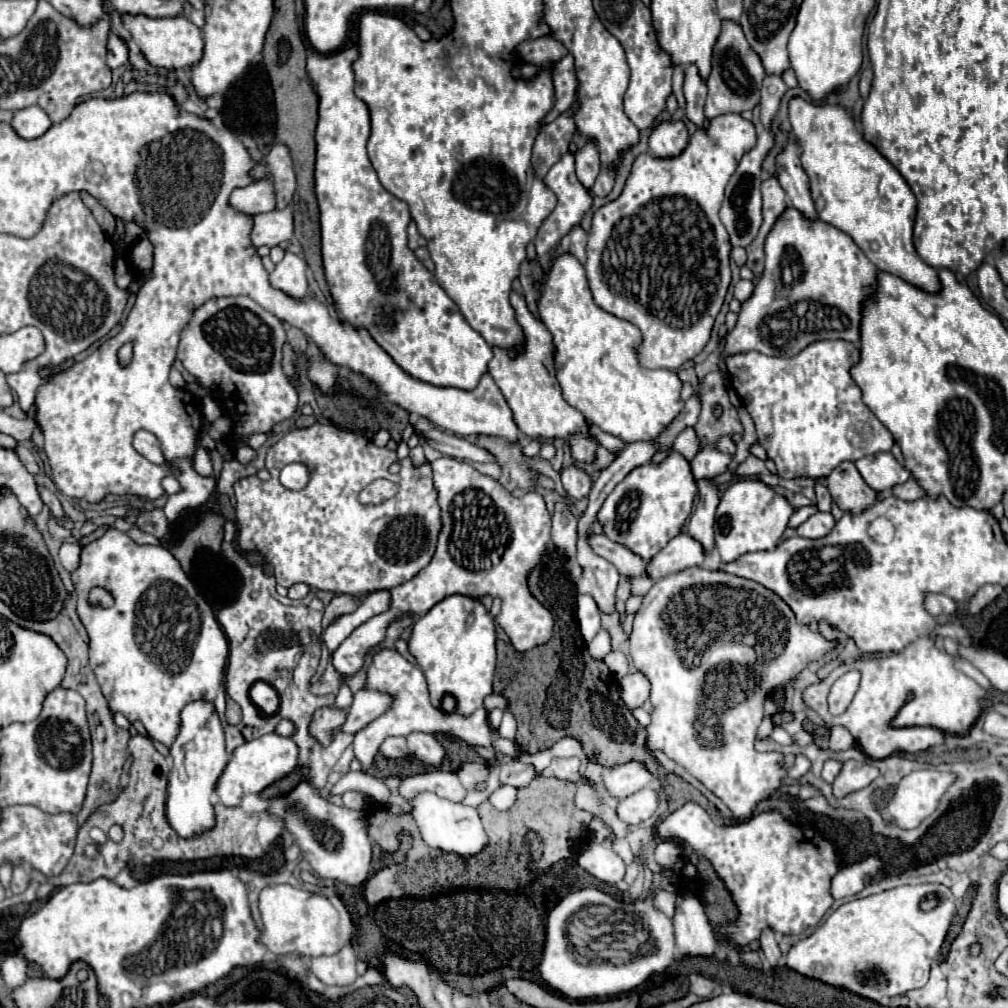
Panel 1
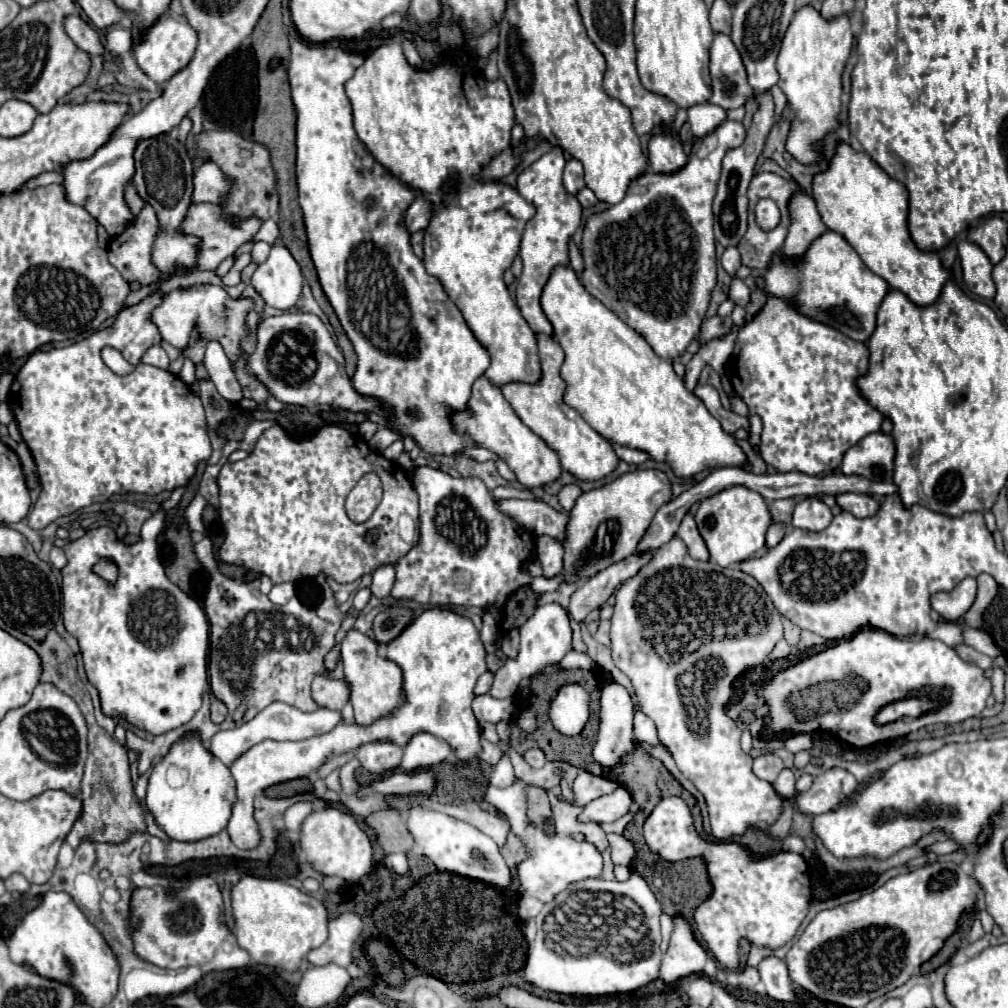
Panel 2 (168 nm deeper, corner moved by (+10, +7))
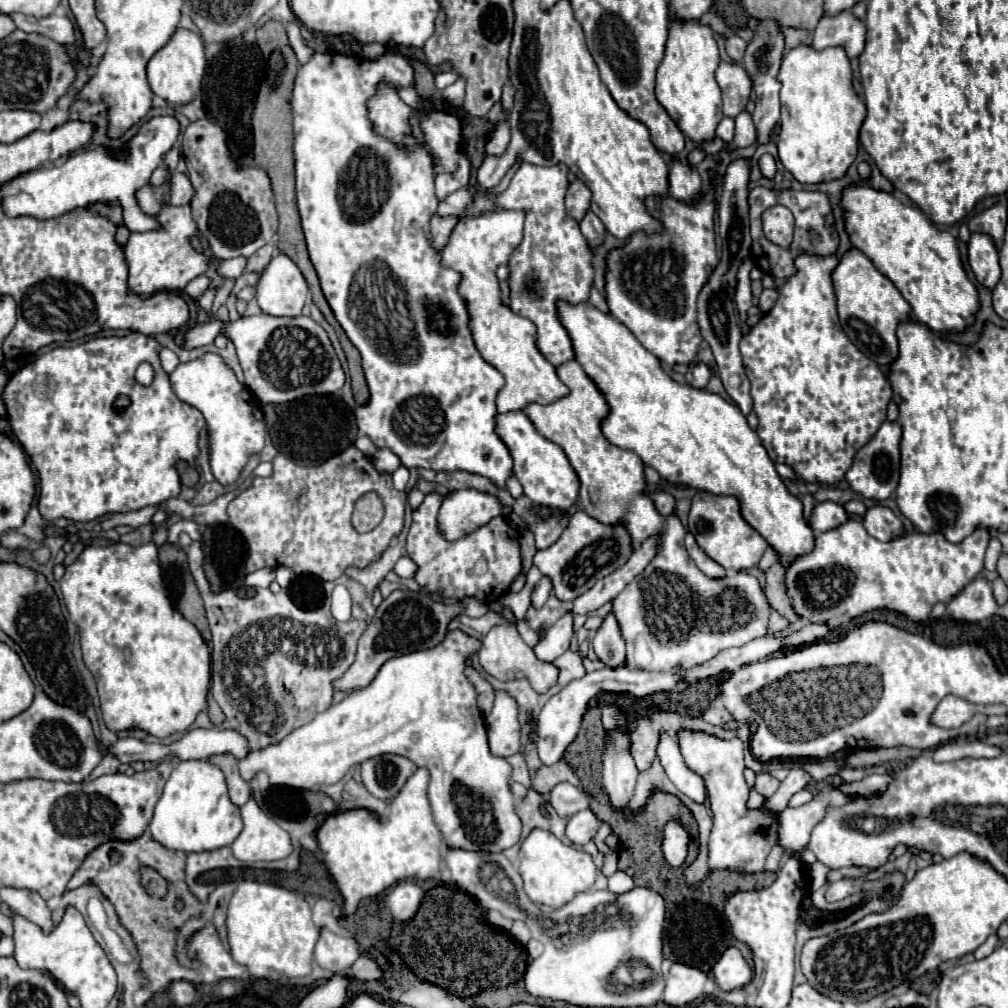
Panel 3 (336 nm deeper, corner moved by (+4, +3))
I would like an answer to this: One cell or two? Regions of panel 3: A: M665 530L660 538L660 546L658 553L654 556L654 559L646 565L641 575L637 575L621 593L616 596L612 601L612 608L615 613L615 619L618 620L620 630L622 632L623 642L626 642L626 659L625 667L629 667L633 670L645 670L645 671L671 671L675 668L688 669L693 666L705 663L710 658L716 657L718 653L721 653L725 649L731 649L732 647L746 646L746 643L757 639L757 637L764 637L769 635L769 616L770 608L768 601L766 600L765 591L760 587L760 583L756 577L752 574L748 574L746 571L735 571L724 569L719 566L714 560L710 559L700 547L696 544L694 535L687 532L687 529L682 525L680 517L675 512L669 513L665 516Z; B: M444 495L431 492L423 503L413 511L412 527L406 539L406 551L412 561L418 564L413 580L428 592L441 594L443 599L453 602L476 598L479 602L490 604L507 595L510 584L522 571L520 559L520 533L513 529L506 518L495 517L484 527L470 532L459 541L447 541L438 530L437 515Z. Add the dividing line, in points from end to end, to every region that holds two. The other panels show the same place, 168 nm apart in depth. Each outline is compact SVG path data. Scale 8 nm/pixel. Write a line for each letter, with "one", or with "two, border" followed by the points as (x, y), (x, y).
A: two, border (687, 532), (683, 542), (685, 551), (703, 574), (712, 578), (722, 578), (728, 571)
B: one

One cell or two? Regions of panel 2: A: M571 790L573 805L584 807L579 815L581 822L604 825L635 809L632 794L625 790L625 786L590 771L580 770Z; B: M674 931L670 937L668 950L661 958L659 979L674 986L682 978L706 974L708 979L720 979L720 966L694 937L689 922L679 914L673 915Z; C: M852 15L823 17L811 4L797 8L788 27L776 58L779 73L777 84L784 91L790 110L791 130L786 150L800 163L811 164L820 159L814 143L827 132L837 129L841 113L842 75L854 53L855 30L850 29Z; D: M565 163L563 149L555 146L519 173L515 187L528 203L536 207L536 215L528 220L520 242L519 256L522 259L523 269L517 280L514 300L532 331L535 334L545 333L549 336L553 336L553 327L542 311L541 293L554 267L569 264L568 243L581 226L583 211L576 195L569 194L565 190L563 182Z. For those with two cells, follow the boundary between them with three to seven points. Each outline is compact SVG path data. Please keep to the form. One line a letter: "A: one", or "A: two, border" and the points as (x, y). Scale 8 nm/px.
A: two, border (621, 786), (607, 794), (593, 798), (583, 806)
B: one
C: one
D: one

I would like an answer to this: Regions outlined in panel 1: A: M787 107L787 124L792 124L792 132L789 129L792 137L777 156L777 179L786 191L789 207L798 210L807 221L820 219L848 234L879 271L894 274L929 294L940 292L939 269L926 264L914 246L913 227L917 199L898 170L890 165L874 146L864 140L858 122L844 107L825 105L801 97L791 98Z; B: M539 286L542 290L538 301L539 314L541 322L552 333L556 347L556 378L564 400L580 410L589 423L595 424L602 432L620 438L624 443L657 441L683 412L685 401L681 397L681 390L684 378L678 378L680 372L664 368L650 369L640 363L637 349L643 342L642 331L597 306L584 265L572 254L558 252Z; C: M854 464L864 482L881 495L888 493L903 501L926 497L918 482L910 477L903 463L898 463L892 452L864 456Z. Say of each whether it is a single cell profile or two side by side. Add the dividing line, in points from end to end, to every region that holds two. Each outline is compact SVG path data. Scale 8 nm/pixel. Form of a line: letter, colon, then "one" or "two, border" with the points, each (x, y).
A: two, border (791, 137), (798, 144), (800, 163), (808, 178), (810, 194), (819, 218)
B: one
C: two, border (911, 477), (902, 483), (894, 485), (888, 492)

